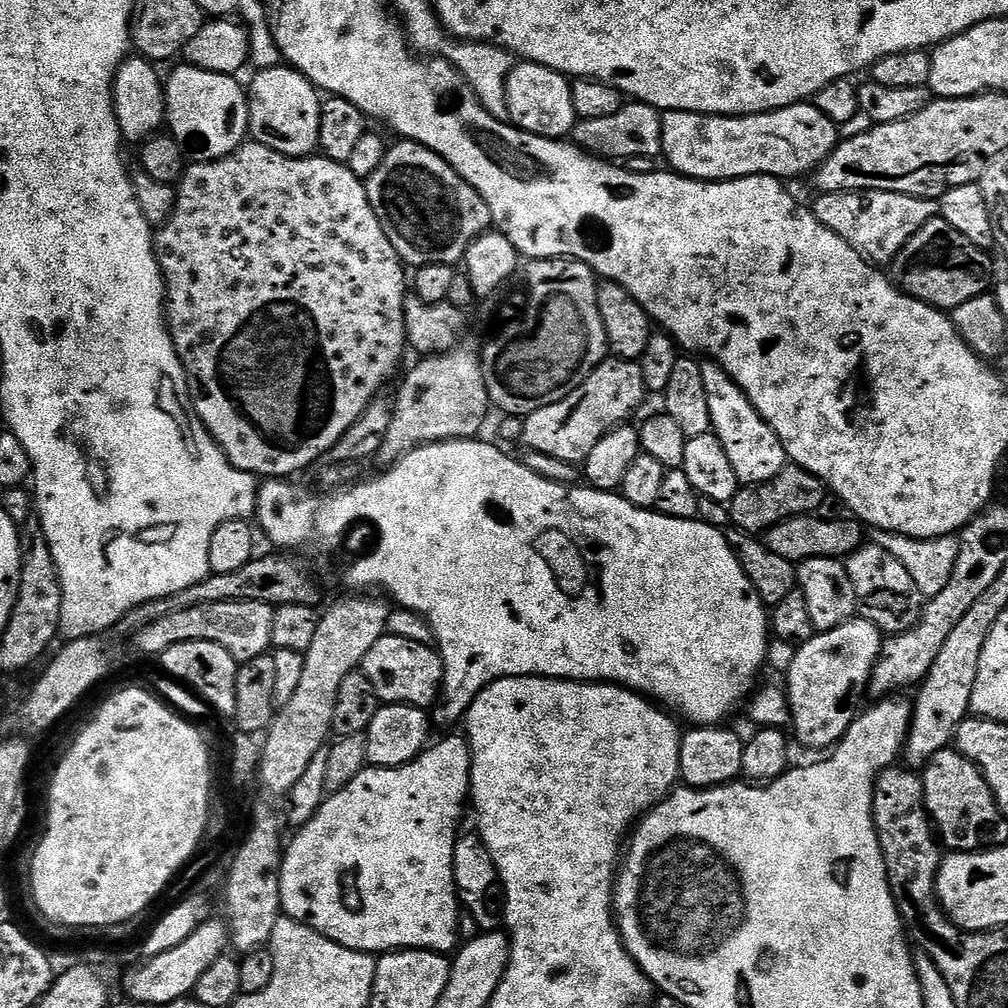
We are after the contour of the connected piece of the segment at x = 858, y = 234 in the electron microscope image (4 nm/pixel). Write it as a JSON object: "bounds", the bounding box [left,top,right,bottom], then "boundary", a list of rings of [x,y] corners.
{"bounds":[811,190,938,266],"boundary":[[[886,190],[826,192],[817,197],[816,204],[811,205],[811,210],[818,218],[818,222],[822,222],[822,226],[834,230],[834,234],[838,234],[838,238],[850,242],[850,246],[854,246],[854,250],[858,250],[858,254],[862,254],[865,260],[877,266],[891,265],[898,250],[902,250],[902,246],[906,246],[906,242],[910,242],[910,238],[914,238],[914,234],[918,234],[918,230],[922,230],[922,226],[926,226],[926,222],[935,220],[938,216],[937,201]]]}

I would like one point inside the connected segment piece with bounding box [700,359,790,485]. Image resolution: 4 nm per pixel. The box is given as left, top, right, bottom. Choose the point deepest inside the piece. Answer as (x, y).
(756, 453)

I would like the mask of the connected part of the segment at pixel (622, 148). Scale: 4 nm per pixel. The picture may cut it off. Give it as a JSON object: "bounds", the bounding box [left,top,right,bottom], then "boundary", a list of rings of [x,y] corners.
{"bounds":[570,102,662,162],"boundary":[[[626,102],[620,107],[618,114],[579,121],[570,136],[577,148],[583,148],[589,156],[602,160],[609,162],[626,162],[630,158],[652,160],[662,153],[661,115],[661,109],[651,108],[648,104]]]}

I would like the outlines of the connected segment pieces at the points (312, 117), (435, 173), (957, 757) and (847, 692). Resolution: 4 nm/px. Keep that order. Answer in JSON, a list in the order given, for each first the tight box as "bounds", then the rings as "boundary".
[{"bounds":[247,66,321,156],"boundary":[[[291,66],[262,68],[255,73],[252,88],[247,89],[248,126],[250,136],[257,144],[265,144],[270,150],[287,156],[310,156],[318,148],[318,122],[320,121],[321,93],[301,72]]]},{"bounds":[366,139,493,266],"boundary":[[[401,139],[396,143],[400,144],[393,143],[389,147],[382,158],[382,166],[378,166],[378,170],[374,170],[374,174],[370,174],[366,181],[368,201],[374,214],[378,214],[378,222],[382,222],[386,238],[390,238],[390,246],[394,246],[401,261],[408,266],[459,265],[468,247],[493,227],[490,206],[486,206],[482,194],[466,183],[441,156],[426,146],[415,144],[413,140]]]},{"bounds":[922,746,1002,852],"boundary":[[[949,746],[938,750],[922,769],[924,807],[945,849],[952,852],[974,852],[985,847],[984,839],[1002,820],[1000,807],[981,774],[979,766]]]},{"bounds":[786,618,882,749],"boundary":[[[853,618],[847,620],[842,626],[838,626],[829,632],[817,632],[801,648],[796,649],[794,662],[790,662],[786,673],[786,691],[788,693],[788,705],[792,711],[791,731],[796,731],[796,736],[808,748],[831,749],[840,743],[840,739],[848,732],[848,727],[858,715],[856,703],[860,695],[865,695],[868,679],[880,656],[882,633],[875,628],[869,620]]]}]

